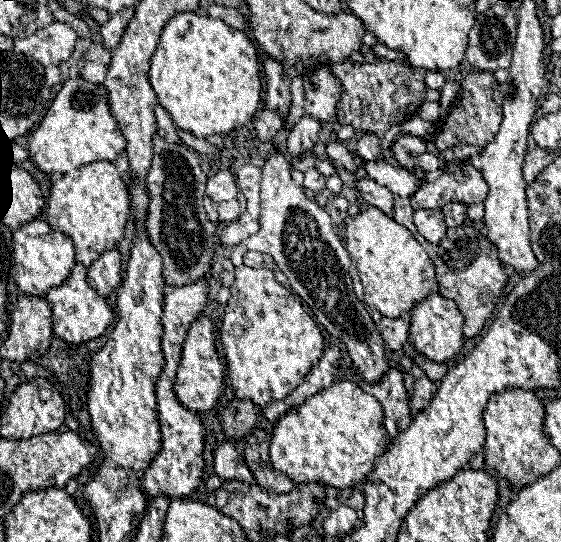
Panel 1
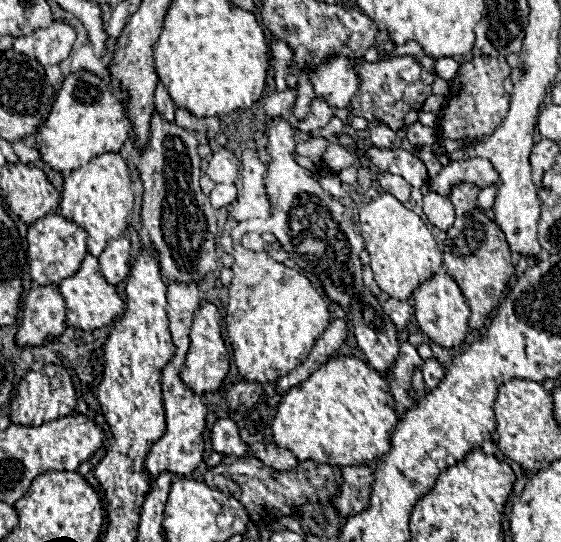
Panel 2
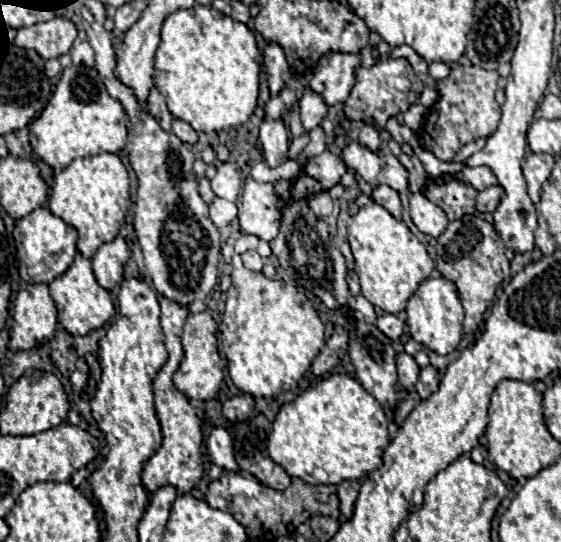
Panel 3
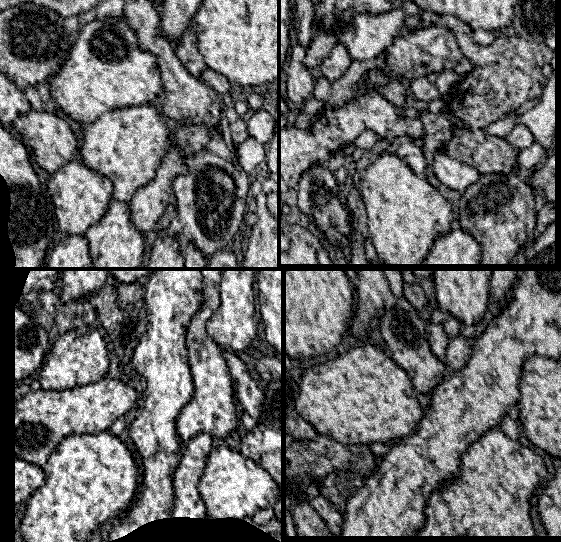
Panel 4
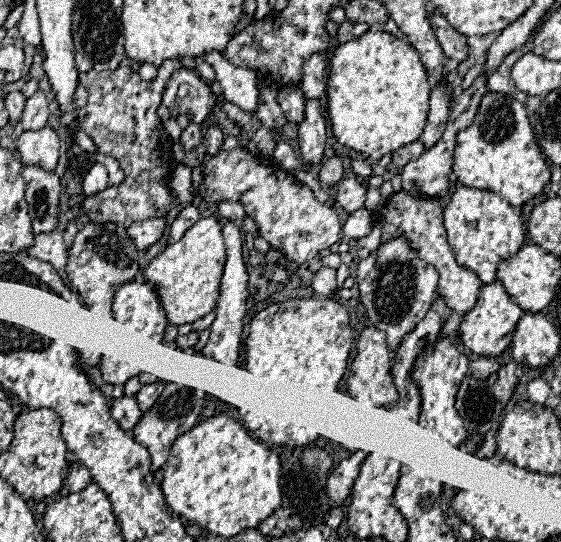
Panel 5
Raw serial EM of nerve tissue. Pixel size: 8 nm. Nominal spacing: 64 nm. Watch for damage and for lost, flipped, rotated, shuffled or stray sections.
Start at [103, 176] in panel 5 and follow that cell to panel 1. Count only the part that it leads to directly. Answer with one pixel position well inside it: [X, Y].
[468, 185]

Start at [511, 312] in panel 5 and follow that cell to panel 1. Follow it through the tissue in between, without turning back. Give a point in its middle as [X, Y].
[79, 315]

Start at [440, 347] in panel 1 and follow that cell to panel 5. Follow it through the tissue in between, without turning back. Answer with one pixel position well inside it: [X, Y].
[139, 319]

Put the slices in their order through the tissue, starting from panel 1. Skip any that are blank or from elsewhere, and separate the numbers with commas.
1, 2, 3, 4, 5

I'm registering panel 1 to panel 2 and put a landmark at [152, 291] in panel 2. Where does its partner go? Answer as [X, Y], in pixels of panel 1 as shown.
[146, 300]

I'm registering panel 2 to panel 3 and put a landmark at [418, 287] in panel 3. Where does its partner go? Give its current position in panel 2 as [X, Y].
[425, 275]

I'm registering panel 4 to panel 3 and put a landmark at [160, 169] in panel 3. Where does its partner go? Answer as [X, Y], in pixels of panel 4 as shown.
[196, 118]

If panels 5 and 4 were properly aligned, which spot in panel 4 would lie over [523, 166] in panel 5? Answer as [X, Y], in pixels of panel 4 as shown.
[78, 79]

